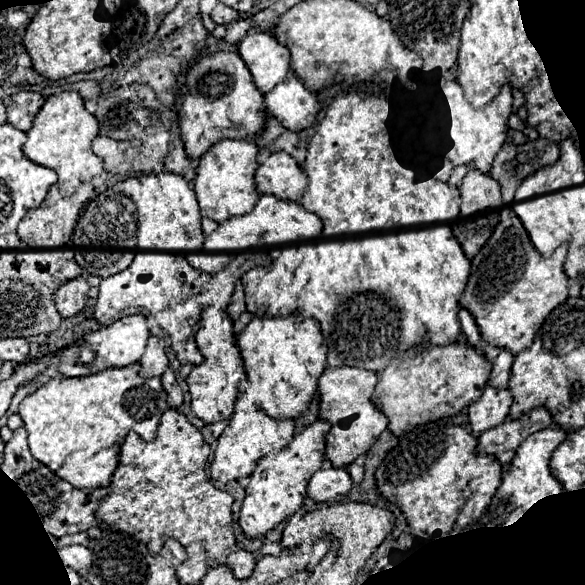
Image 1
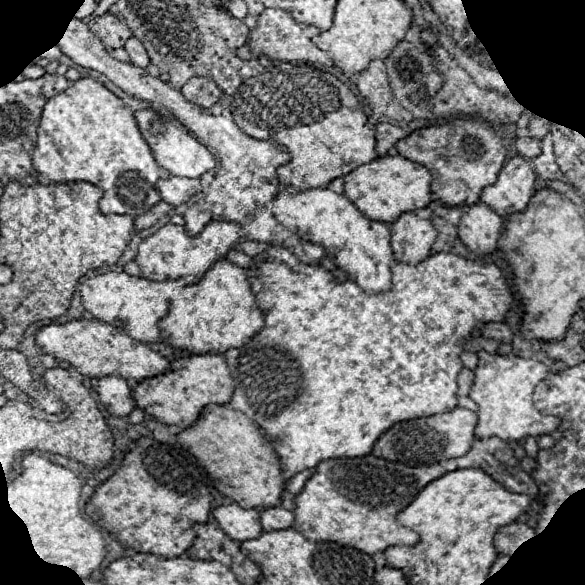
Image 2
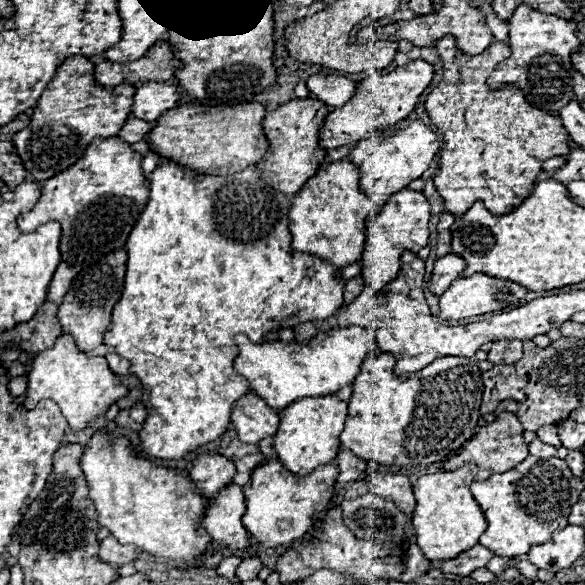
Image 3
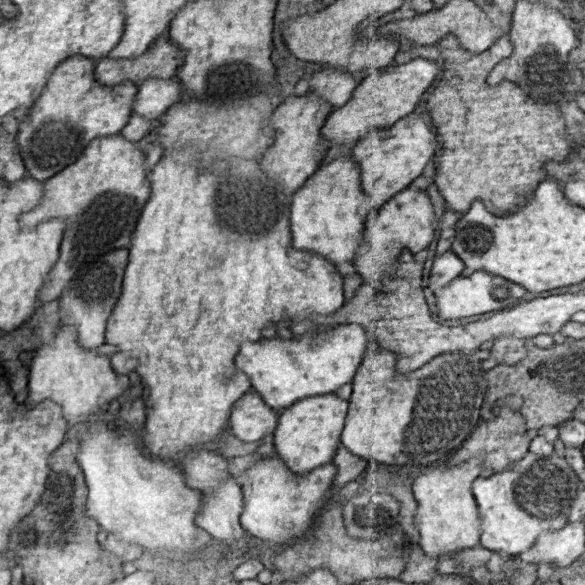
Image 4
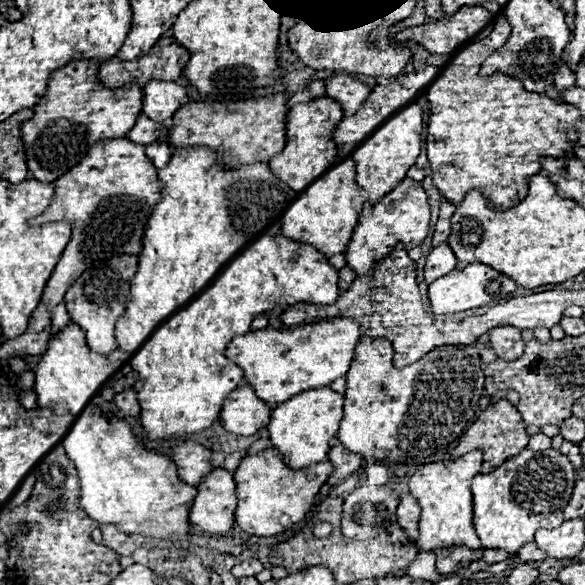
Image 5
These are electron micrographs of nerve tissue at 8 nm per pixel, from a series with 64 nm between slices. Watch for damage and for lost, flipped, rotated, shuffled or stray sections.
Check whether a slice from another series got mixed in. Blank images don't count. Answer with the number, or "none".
none

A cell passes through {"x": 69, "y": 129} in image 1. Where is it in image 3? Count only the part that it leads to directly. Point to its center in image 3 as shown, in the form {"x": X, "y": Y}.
{"x": 448, "y": 521}

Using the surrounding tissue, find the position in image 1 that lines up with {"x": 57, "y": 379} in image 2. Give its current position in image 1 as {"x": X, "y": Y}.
{"x": 294, "y": 537}

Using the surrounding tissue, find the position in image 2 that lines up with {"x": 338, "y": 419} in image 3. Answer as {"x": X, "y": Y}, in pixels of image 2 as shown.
{"x": 359, "y": 176}

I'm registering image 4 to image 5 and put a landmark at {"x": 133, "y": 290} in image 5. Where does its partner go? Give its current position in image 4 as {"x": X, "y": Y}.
{"x": 125, "y": 283}

